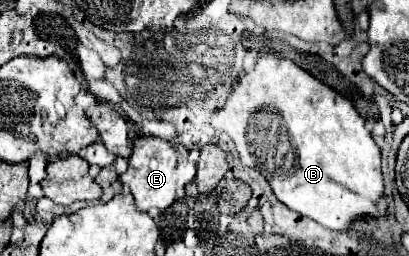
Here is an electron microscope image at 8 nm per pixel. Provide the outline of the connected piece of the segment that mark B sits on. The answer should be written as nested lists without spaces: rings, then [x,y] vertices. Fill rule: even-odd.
[[[270,53],[258,55],[254,67],[240,75],[238,85],[234,85],[234,93],[230,93],[230,101],[218,109],[218,129],[230,135],[240,159],[246,161],[246,165],[258,169],[268,179],[278,201],[282,201],[292,211],[308,215],[320,225],[336,231],[350,229],[350,223],[362,215],[378,215],[376,201],[382,197],[384,189],[380,149],[372,133],[366,129],[364,117],[354,109],[350,99],[318,81],[308,71],[300,69],[294,61]],[[258,109],[262,109],[262,113],[278,113],[282,119],[268,119],[268,135],[256,135],[254,149],[254,141],[250,141],[254,125],[250,125],[250,117],[254,117]]]

